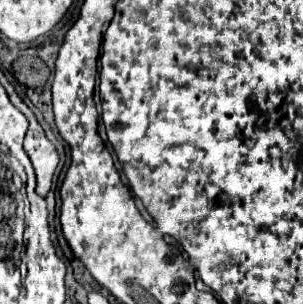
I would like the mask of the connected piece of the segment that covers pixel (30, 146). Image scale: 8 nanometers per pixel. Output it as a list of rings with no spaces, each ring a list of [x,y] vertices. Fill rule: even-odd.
[[[19,102],[17,108],[29,120],[29,130],[25,134],[25,152],[31,158],[31,164],[33,164],[35,174],[37,174],[37,194],[45,196],[49,192],[49,188],[51,188],[53,172],[55,172],[55,168],[59,164],[59,154],[57,154],[55,146],[47,140],[45,130],[37,122],[35,114],[23,102]]]

